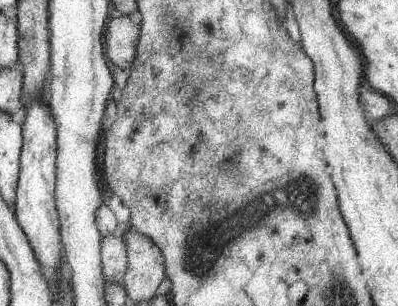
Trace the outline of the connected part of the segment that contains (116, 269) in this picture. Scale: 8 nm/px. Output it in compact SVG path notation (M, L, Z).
M103 235L102 245L104 279L121 285L125 273L128 272L128 251L125 251L125 243L119 237Z

